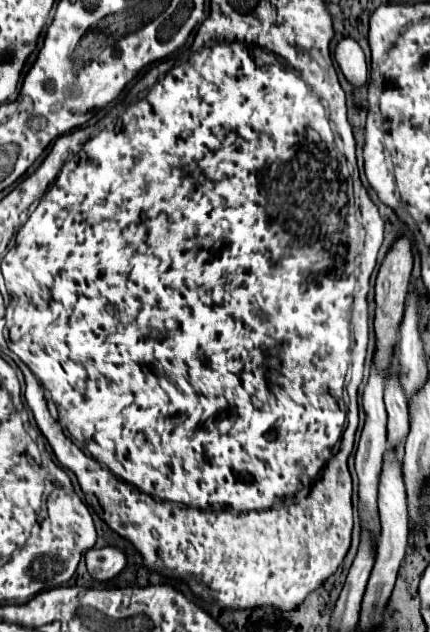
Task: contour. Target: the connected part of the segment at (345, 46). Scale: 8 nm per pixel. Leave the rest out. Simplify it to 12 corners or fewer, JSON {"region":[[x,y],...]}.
{"region":[[343,37],[335,61],[357,93],[367,81],[359,43]]}

